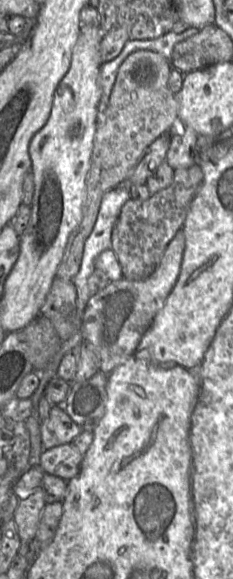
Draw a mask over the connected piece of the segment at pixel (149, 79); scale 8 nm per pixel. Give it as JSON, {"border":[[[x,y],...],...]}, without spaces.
{"border":[[[150,50],[134,51],[123,61],[118,69],[109,104],[104,115],[104,121],[97,123],[91,166],[84,196],[83,218],[69,240],[69,256],[72,256],[76,261],[82,260],[85,241],[95,225],[103,195],[119,186],[128,177],[129,173],[142,158],[145,150],[155,139],[173,130],[173,126],[179,123],[179,102],[176,94],[170,90],[168,85],[171,69],[172,66],[167,58]]]}

